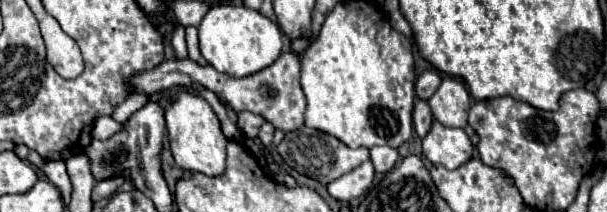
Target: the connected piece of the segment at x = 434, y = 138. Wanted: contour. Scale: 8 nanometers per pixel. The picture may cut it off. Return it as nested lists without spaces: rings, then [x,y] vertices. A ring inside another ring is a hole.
[[[435,120],[431,132],[422,139],[422,152],[431,164],[455,170],[473,158],[475,148],[465,130],[449,128]]]

